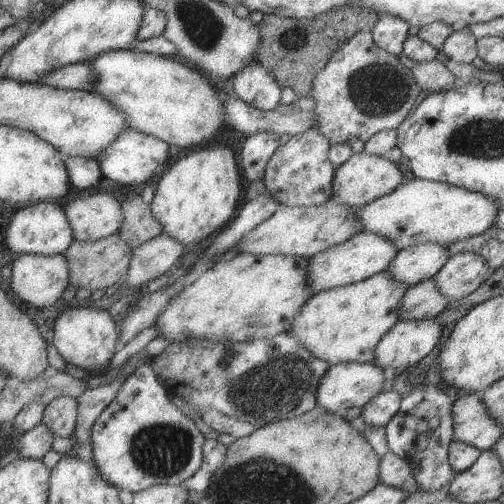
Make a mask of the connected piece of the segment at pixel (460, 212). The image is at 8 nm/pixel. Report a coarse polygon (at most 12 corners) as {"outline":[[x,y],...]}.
{"outline":[[412,179],[358,208],[362,231],[401,251],[447,246],[496,224],[498,208]]}

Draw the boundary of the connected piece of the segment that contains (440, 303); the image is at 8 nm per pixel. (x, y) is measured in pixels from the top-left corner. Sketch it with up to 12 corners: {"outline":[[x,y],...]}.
{"outline":[[433,278],[408,288],[399,321],[441,318],[451,302]]}

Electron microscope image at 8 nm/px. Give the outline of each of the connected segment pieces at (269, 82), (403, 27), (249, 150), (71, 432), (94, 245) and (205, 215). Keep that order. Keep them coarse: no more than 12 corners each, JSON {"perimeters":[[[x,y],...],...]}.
{"perimeters":[[[256,59],[232,76],[254,108],[280,105],[281,86]],[[380,14],[371,30],[374,42],[400,56],[411,26],[391,14]],[[257,132],[240,156],[247,183],[263,178],[282,144],[274,132]],[[57,397],[41,421],[55,438],[75,436],[77,398]],[[118,232],[75,241],[69,284],[94,292],[124,283],[133,249]],[[216,142],[167,166],[150,209],[193,247],[245,194],[234,150]]]}

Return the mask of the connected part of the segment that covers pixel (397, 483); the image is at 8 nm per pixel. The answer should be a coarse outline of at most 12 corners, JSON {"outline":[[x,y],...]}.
{"outline":[[391,451],[381,458],[379,483],[420,490],[409,463]]}

